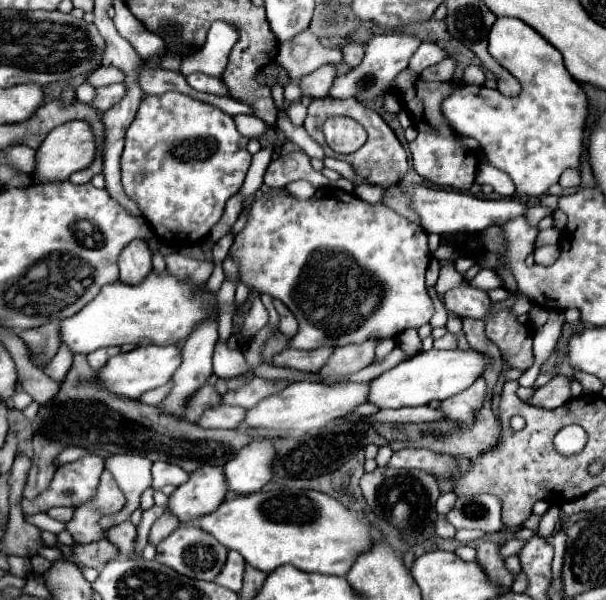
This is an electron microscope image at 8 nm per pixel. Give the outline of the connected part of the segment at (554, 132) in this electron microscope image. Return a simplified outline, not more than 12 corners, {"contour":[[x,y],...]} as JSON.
{"contour":[[497,18],[521,96],[457,82],[441,104],[519,196],[579,168],[587,96],[555,46]]}

